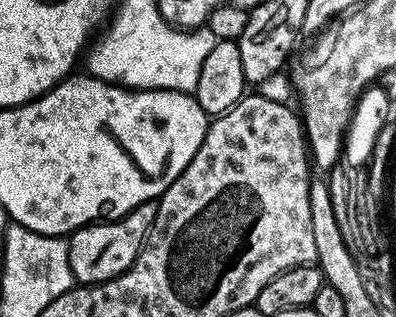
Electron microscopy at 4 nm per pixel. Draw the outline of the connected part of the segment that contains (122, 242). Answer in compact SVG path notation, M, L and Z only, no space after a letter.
M151 201L142 203L120 219L87 223L85 227L79 227L68 239L75 280L82 285L93 285L106 283L109 279L123 275L142 252L146 234L149 233L157 212L157 202Z

